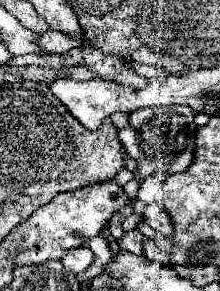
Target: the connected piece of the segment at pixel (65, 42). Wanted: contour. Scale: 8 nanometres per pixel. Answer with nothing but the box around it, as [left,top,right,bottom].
[38,31,86,53]

